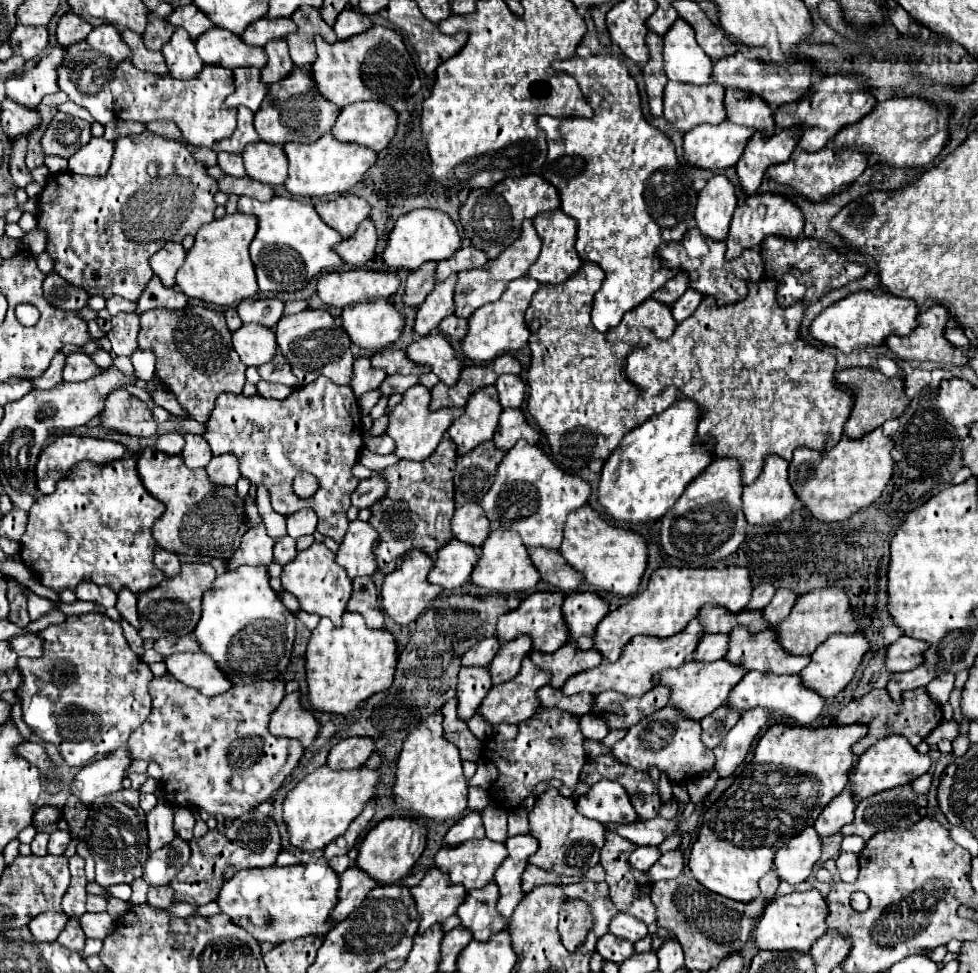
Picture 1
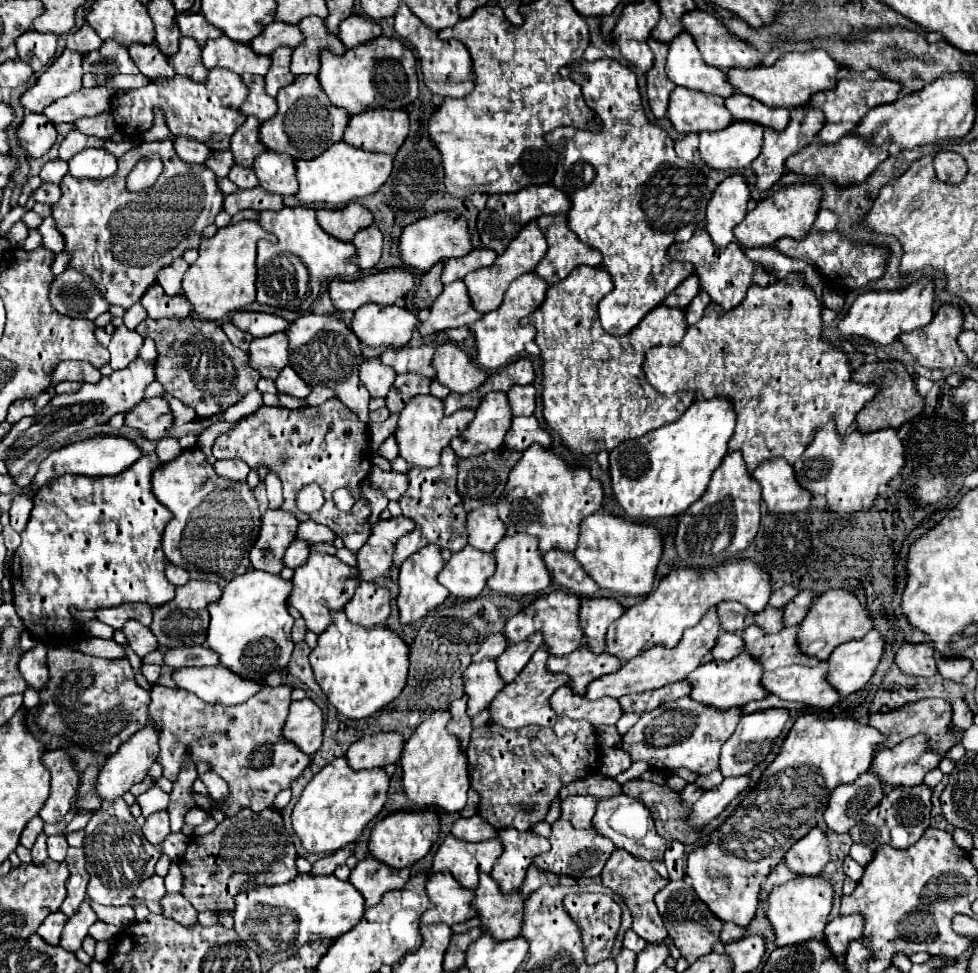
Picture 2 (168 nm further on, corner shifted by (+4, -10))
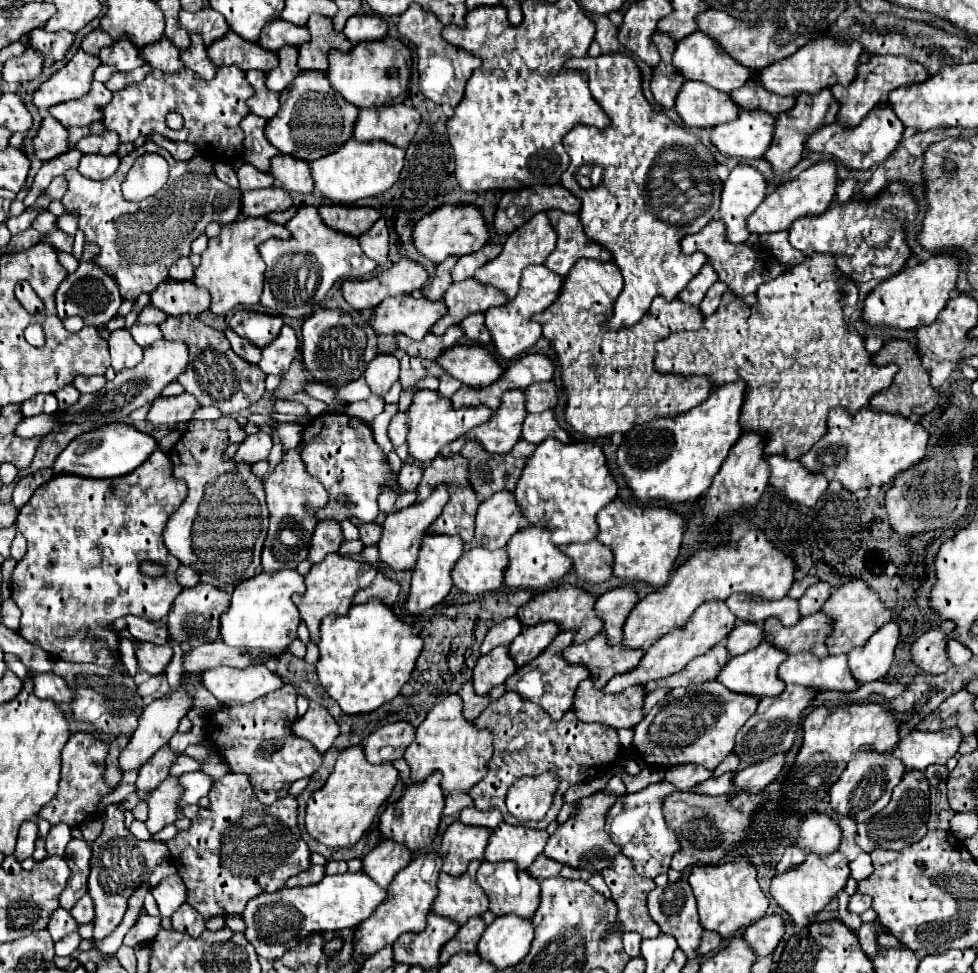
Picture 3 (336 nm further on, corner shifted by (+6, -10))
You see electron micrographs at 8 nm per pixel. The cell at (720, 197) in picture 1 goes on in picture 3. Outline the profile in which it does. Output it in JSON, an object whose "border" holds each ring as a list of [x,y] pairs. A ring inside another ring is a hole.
{"border":[[[738,165],[722,187],[720,217],[726,225],[726,239],[742,243],[750,237],[746,229],[748,215],[762,203],[766,191],[764,177],[750,165]]]}

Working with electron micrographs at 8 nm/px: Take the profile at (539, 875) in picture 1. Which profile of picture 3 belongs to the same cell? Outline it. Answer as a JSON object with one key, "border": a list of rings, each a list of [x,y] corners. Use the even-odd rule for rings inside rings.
{"border":[[[538,855],[536,861],[530,865],[528,873],[534,879],[542,881],[542,879],[548,879],[548,877],[560,877],[562,875],[562,867],[564,867],[562,863],[552,863],[552,859],[548,859],[546,855]]]}

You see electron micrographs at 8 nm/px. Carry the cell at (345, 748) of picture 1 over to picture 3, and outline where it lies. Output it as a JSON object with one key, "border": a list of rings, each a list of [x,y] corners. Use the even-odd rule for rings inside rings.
{"border":[[[398,721],[376,729],[368,737],[364,737],[360,745],[364,747],[366,761],[380,765],[400,759],[406,747],[412,743],[412,739],[414,739],[414,727],[406,721]]]}

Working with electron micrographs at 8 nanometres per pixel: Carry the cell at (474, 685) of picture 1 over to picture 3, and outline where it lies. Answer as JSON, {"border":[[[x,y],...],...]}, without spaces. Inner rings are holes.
{"border":[[[496,647],[488,655],[482,655],[472,671],[472,685],[476,695],[486,695],[492,687],[502,685],[514,671],[516,665],[508,655],[508,647]]]}

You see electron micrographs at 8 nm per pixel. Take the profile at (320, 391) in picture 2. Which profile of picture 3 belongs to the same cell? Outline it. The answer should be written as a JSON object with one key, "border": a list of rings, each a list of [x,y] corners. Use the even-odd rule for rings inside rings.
{"border":[[[364,379],[360,381],[352,381],[348,385],[344,385],[342,389],[336,391],[336,397],[344,403],[352,403],[352,401],[360,401],[360,399],[368,399],[370,397],[370,387],[366,385]]]}

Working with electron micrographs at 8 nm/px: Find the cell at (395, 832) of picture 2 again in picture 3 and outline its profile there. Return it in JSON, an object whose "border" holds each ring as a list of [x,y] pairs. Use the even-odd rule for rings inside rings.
{"border":[[[432,775],[432,779],[426,779],[424,783],[420,783],[420,787],[408,785],[402,799],[388,805],[386,811],[380,815],[378,825],[380,839],[404,843],[410,851],[424,849],[432,844],[436,836],[442,811],[444,811],[444,793],[440,791],[440,775]]]}

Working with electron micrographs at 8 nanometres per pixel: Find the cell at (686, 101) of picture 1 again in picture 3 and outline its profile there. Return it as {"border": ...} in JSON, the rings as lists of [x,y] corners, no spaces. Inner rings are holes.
{"border":[[[684,83],[674,105],[686,127],[716,127],[734,121],[740,109],[732,103],[730,95],[720,95],[704,83]]]}

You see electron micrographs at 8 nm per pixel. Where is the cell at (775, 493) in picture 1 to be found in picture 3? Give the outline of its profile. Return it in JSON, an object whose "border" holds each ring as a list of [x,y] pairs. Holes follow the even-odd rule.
{"border":[[[768,455],[766,461],[770,467],[770,485],[784,493],[788,501],[812,507],[828,487],[828,481],[806,471],[800,461],[790,461],[780,455]]]}

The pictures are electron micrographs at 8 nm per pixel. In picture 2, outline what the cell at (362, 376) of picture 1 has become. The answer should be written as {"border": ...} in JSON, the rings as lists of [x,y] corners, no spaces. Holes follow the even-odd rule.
{"border":[[[368,359],[360,365],[360,379],[372,397],[386,397],[396,379],[396,371],[384,367],[380,359]]]}

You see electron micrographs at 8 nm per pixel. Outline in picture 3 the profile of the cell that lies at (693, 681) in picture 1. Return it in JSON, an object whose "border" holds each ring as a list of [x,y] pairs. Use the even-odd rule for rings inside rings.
{"border":[[[762,641],[752,651],[732,657],[722,667],[716,681],[734,693],[752,695],[758,699],[774,697],[784,691],[784,683],[780,683],[776,675],[782,661],[784,655]]]}

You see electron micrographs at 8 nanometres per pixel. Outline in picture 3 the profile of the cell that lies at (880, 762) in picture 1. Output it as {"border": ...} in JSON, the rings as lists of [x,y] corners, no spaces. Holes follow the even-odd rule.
{"border":[[[956,727],[936,733],[912,731],[890,753],[904,763],[906,771],[926,771],[928,765],[944,765],[954,757],[960,743],[962,735]]]}

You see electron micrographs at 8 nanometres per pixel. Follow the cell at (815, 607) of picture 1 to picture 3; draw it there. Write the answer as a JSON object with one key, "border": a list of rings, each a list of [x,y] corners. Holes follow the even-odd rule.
{"border":[[[850,581],[836,587],[820,611],[832,619],[832,633],[826,639],[830,655],[848,653],[850,649],[864,645],[878,627],[890,621],[890,611],[880,603],[878,595],[872,593],[862,581]]]}

